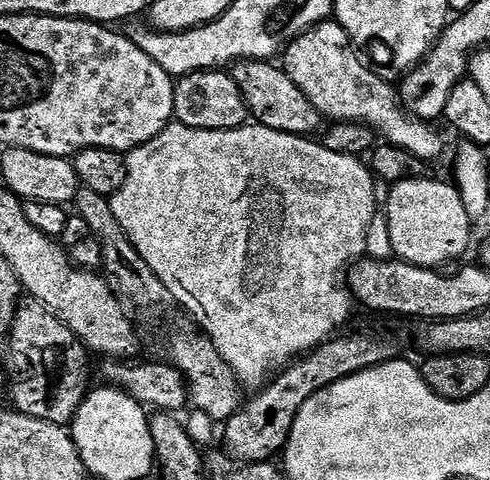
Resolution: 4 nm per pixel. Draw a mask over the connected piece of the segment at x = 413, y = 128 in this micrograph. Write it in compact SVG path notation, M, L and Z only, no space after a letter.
M328 19L288 43L281 54L281 68L287 72L289 79L293 79L293 83L297 83L297 87L301 87L305 99L309 99L309 103L313 103L313 107L317 107L324 118L335 123L352 121L355 125L366 125L386 144L396 145L417 155L422 161L434 163L443 153L443 137L435 130L436 126L408 113L403 107L398 88L394 84L391 86L385 78L378 77L365 62L359 61L355 52L357 49L349 34L340 27L338 21Z

